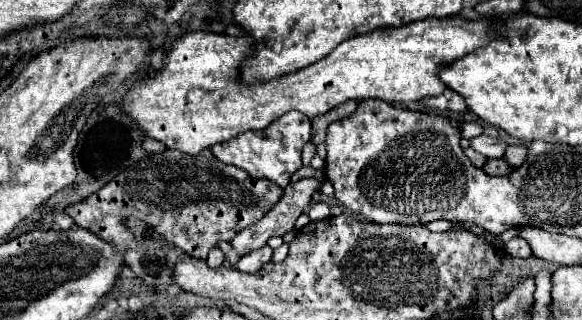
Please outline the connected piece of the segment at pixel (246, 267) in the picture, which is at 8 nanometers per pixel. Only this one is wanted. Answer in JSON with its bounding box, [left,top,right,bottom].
[235,246,273,274]

